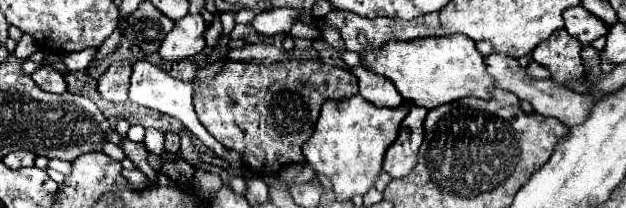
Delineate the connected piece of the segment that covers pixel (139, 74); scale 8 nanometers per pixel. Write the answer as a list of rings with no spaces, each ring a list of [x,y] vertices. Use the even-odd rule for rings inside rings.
[[[137,61],[133,65],[133,73],[131,73],[131,85],[129,85],[129,101],[131,103],[137,103],[137,105],[143,105],[143,107],[149,107],[149,109],[155,109],[155,111],[161,111],[161,113],[167,113],[175,119],[179,119],[207,149],[211,149],[215,155],[219,155],[221,159],[227,159],[227,161],[241,161],[241,155],[231,151],[231,149],[225,149],[197,119],[197,113],[193,109],[193,103],[191,103],[191,83],[183,83],[179,79],[173,79],[167,71],[159,69],[157,65],[149,63],[149,61]]]

